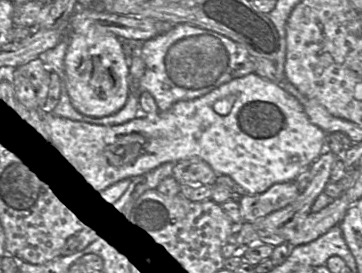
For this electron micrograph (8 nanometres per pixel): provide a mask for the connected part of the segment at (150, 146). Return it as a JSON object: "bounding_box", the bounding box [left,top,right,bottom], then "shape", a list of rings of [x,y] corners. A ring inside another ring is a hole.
{"bounding_box":[41,73,330,196],"shape":[[[255,73],[224,83],[199,98],[176,102],[166,111],[159,111],[156,114],[140,113],[136,118],[124,124],[101,126],[73,121],[67,118],[54,116],[51,113],[41,113],[41,123],[48,137],[51,150],[55,156],[63,166],[69,169],[81,181],[92,196],[122,179],[134,178],[142,175],[166,162],[177,163],[194,157],[207,162],[217,175],[226,175],[232,178],[243,189],[245,194],[260,194],[268,190],[273,184],[294,181],[302,171],[310,169],[312,163],[324,153],[326,149],[326,135],[330,134],[325,133],[309,120],[303,106],[294,96],[283,90],[277,83],[262,78]]]}

